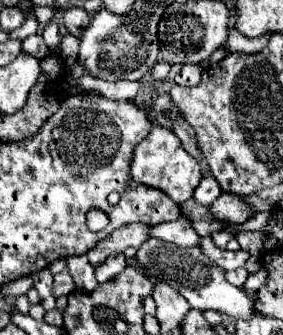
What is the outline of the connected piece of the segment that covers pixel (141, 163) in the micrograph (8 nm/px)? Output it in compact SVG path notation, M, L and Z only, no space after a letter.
M154 125L150 135L134 149L134 159L130 169L134 181L164 191L178 205L182 205L194 195L194 189L202 179L198 161L182 149L180 139L170 129L164 129L160 125Z

